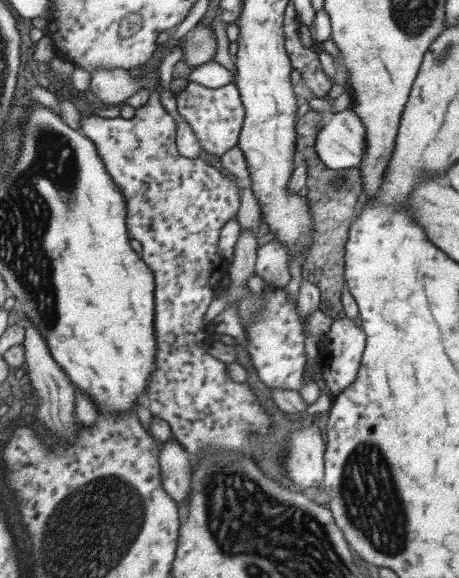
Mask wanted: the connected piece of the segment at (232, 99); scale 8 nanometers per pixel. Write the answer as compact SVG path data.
M189 77L185 82L185 88L176 95L179 114L189 123L201 142L201 147L207 153L222 158L225 153L239 145L243 131L247 110L240 88L235 82L215 89L189 80Z

